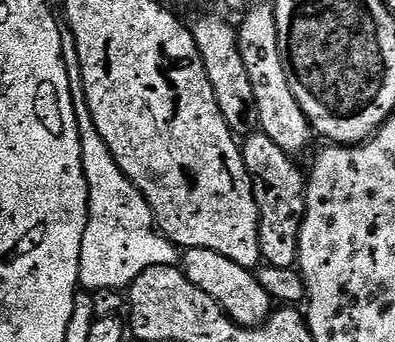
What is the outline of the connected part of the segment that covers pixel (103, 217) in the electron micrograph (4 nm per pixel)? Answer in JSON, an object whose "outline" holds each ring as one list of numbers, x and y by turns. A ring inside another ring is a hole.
{"outline":[[64,33,61,37,61,53,65,61,65,69,69,73,71,100,81,137,81,161,89,189,87,228,85,237,81,241,79,286,87,293,99,290,122,292,130,287,133,281,137,281,137,277,141,277,145,269,153,269,153,265,176,266,180,262,181,251,156,227,155,214,151,211,147,199,131,184,129,177,125,177,113,153,109,153,109,145,105,145,105,137,97,133,97,125,93,125,93,117,89,113,89,105,85,97,77,45,74,37,69,33]]}

